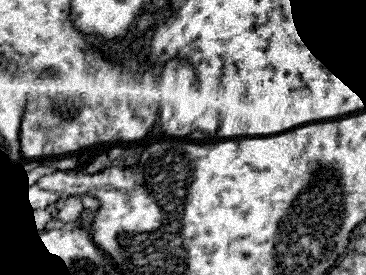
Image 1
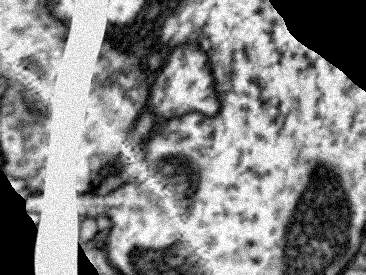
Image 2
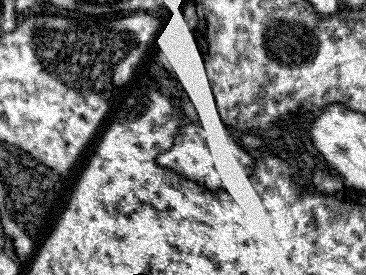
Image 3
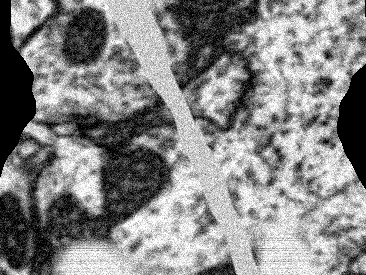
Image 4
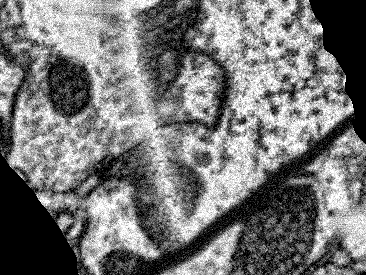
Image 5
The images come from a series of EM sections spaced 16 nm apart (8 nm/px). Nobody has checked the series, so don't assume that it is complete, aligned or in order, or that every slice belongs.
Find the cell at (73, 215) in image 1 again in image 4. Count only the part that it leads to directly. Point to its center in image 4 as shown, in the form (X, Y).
(28, 146)

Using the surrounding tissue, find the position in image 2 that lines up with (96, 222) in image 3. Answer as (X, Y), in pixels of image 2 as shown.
(296, 129)

